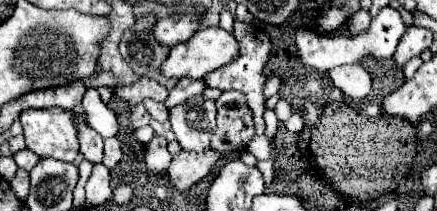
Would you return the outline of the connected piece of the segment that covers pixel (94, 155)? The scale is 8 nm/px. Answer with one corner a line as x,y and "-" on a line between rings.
75,117
77,127
79,127
79,143
81,143
81,155
85,161
97,165
103,161
103,137
91,129
85,123
85,117

